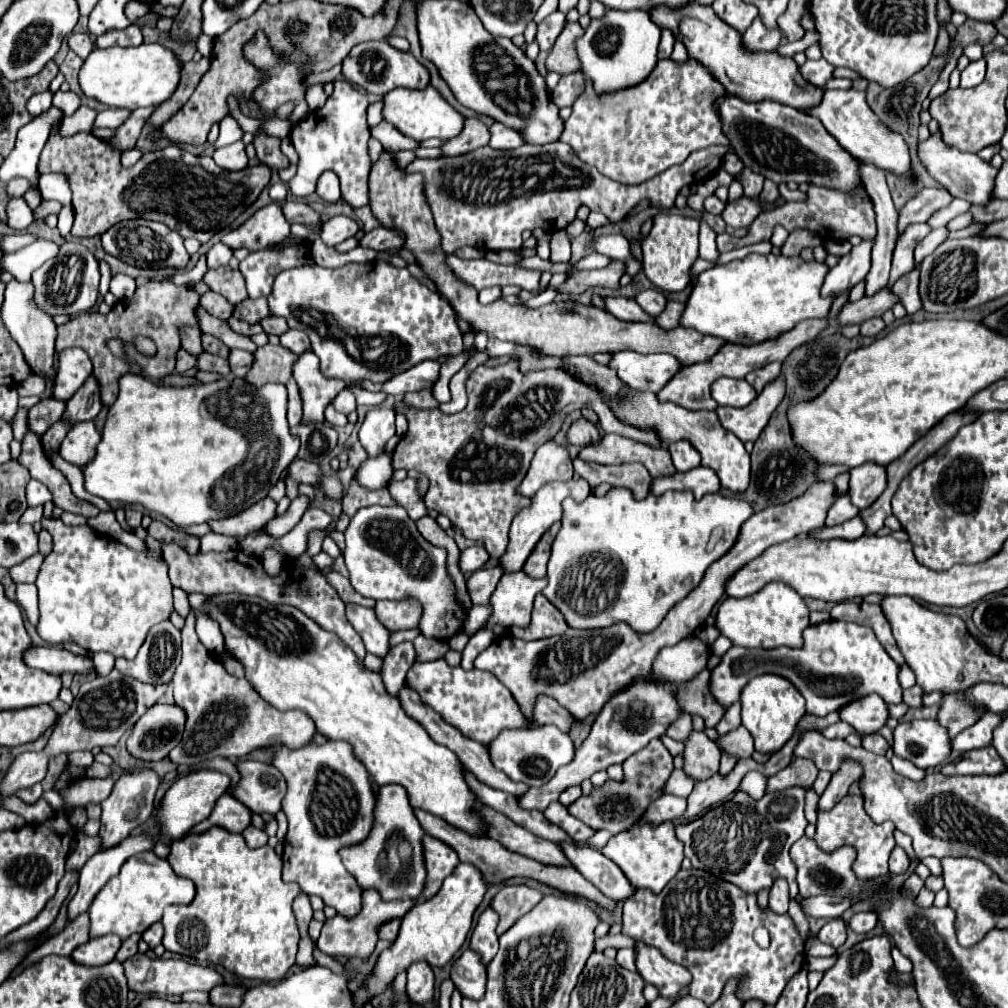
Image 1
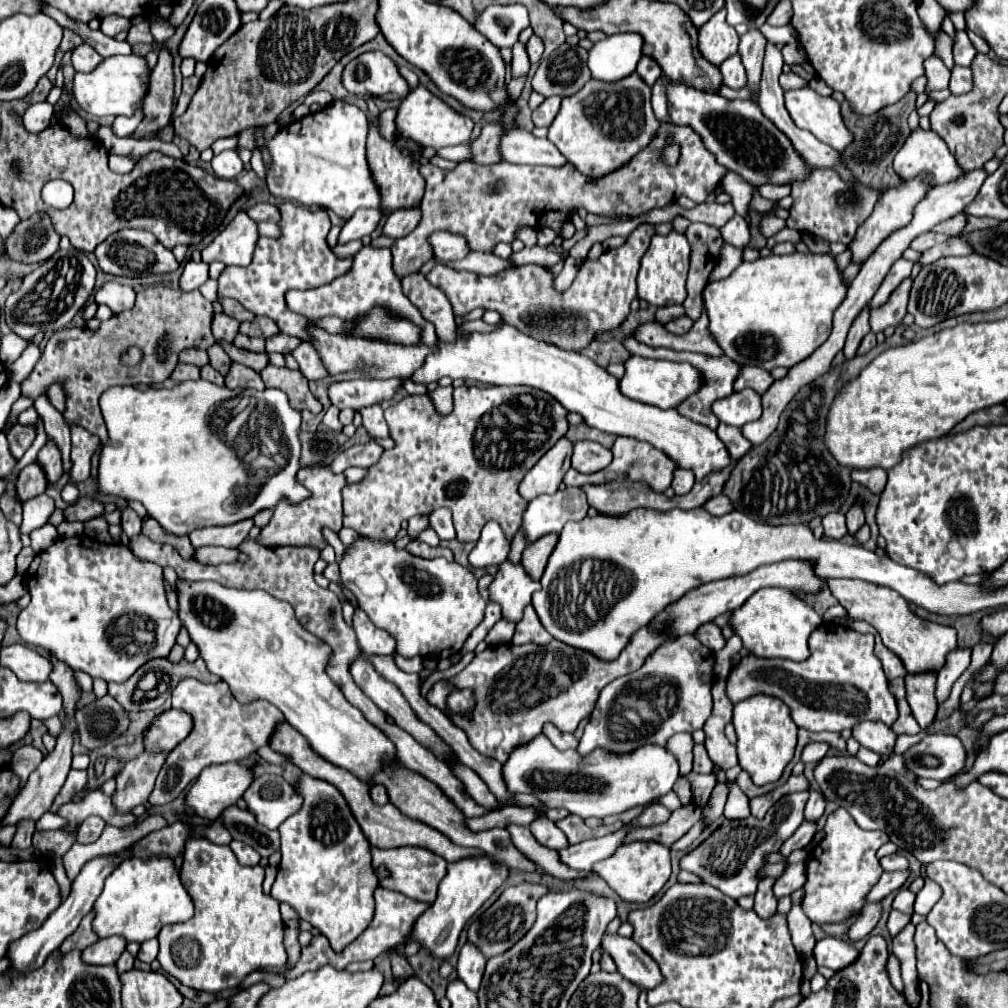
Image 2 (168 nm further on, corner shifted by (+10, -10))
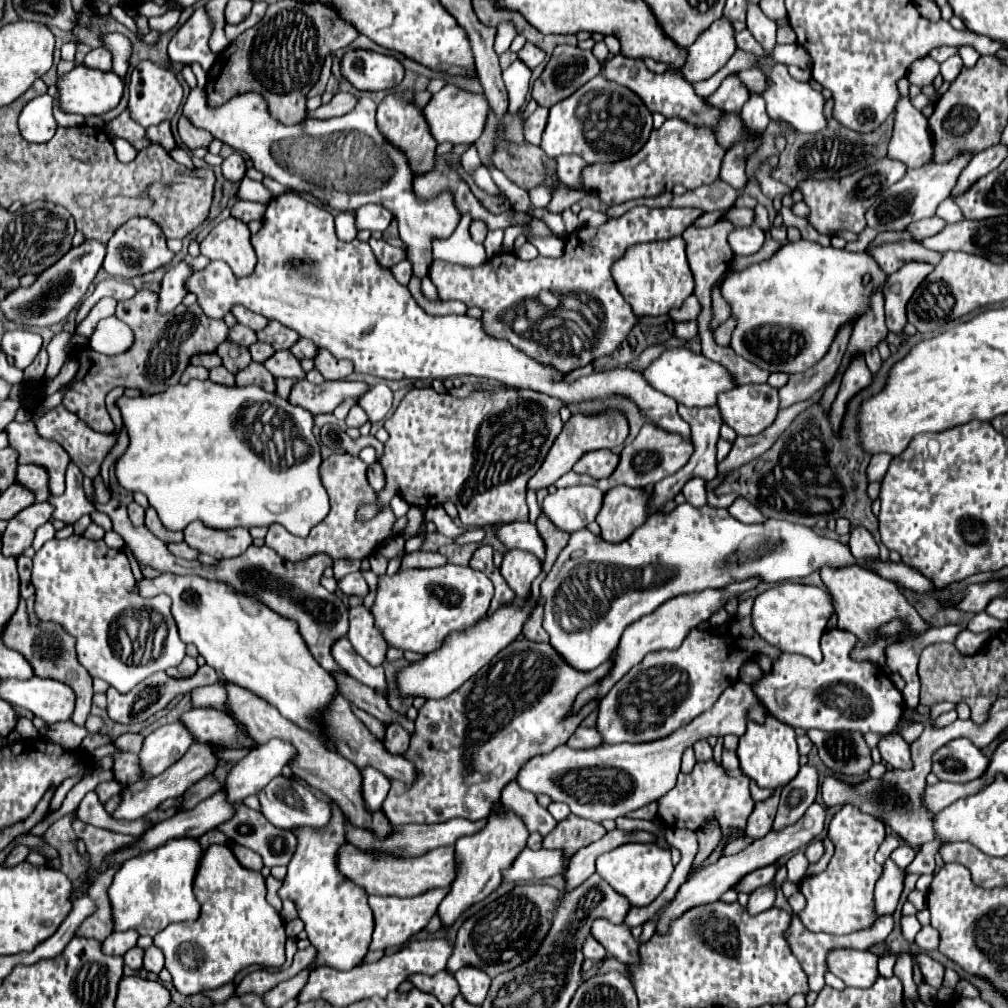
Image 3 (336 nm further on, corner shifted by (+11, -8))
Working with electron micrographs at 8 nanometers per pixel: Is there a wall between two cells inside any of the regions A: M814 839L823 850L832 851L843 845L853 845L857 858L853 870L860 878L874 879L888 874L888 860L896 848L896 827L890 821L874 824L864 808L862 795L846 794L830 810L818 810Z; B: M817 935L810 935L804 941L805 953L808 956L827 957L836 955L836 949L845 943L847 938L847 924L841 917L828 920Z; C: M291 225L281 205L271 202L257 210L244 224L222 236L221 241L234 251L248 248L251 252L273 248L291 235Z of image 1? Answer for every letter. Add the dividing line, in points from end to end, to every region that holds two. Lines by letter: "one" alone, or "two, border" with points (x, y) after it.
A: one
B: two, border (815, 937), (818, 937), (825, 943), (829, 943), (835, 949)
C: one

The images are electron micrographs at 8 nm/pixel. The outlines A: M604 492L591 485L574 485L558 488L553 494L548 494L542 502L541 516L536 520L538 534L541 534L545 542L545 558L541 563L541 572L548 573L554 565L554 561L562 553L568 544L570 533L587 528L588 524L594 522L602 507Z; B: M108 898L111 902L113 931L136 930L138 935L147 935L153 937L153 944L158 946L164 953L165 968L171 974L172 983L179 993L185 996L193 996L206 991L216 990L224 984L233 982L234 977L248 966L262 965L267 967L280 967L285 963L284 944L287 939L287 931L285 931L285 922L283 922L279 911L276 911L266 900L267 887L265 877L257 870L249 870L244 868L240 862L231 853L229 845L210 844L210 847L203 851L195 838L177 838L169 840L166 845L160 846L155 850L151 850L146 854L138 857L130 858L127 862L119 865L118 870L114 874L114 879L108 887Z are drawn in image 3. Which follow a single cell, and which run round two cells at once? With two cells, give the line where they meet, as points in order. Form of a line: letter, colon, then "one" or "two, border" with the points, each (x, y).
A: two, border (543, 514), (559, 529), (569, 533)
B: two, border (203, 851), (192, 882), (193, 895), (200, 907), (198, 917), (170, 923), (152, 936)

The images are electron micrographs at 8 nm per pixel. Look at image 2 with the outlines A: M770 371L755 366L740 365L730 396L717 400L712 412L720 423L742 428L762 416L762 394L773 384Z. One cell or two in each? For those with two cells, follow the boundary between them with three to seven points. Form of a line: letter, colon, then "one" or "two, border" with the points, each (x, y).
A: two, border (734, 391), (751, 387), (761, 395)

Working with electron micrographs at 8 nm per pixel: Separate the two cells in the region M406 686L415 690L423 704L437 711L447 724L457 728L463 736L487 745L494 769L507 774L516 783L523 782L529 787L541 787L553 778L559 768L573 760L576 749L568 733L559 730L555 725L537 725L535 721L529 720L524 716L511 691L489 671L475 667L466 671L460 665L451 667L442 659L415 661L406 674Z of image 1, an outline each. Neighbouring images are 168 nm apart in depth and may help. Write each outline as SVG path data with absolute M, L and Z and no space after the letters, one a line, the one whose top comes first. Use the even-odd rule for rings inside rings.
M442 659L415 661L406 674L406 686L415 690L421 702L437 711L447 724L457 728L457 731L466 738L471 738L482 745L489 745L503 729L533 729L538 726L535 721L524 716L511 691L489 671L478 670L475 667L466 671L460 665L451 667Z
M538 725L533 729L503 729L499 735L487 745L490 762L501 773L507 774L514 782L523 782L529 787L541 787L556 774L559 768L572 762L576 749L568 733L555 725Z

